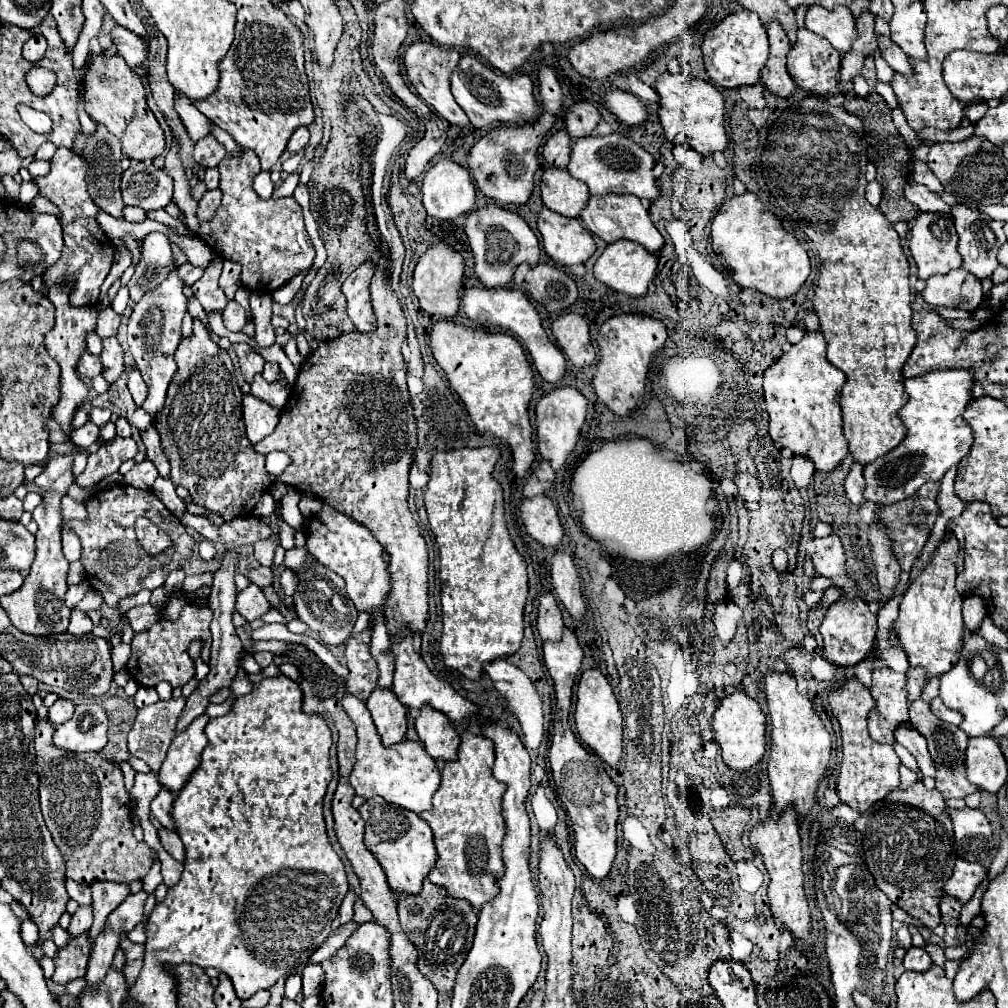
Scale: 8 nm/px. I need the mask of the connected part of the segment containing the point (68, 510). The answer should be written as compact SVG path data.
M68 495L61 499L61 515L63 520L80 520L88 522L88 513L85 505L77 503Z

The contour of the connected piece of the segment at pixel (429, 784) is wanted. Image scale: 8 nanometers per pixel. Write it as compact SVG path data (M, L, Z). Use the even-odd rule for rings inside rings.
M347 690L343 696L343 708L353 720L353 724L357 726L357 738L359 738L357 750L355 750L357 764L351 772L351 784L355 792L365 798L383 796L387 802L397 804L405 810L413 810L415 814L421 814L423 810L431 810L433 808L431 798L441 784L441 772L437 770L437 764L427 756L427 750L423 748L423 744L419 744L419 740L417 742L401 740L399 744L391 748L383 746L383 742L379 740L379 734L375 732L375 724L371 720L371 714L367 712L365 702L357 700Z

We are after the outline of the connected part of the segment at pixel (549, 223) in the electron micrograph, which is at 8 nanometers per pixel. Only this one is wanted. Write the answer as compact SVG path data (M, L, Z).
M543 208L537 228L547 256L557 266L583 264L595 252L593 236L575 218L565 218L549 208Z

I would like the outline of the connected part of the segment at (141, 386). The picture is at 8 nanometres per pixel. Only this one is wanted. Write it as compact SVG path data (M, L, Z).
M131 370L127 386L129 386L129 392L131 392L135 404L141 406L143 400L145 400L145 396L147 396L147 386L145 386L145 382L143 382L143 378L141 378L141 374L137 370Z

